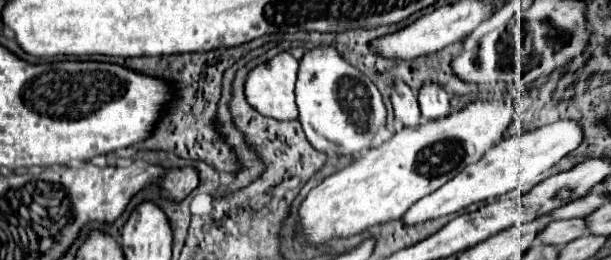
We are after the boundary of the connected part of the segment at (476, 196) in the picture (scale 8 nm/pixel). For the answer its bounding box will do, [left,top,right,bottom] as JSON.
[402,121,582,227]

